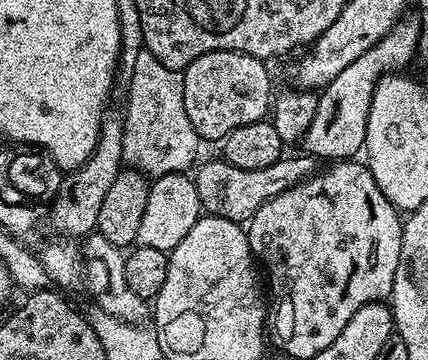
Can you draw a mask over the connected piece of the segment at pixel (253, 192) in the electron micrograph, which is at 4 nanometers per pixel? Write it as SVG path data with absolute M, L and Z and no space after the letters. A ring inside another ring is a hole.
M298 153L295 159L283 157L277 163L268 165L268 169L236 169L236 165L226 162L221 157L200 163L196 167L198 172L194 171L192 178L200 193L205 214L219 215L241 224L249 221L256 213L256 209L260 209L260 205L268 202L273 195L279 195L287 188L295 187L316 171L315 160L305 153Z

